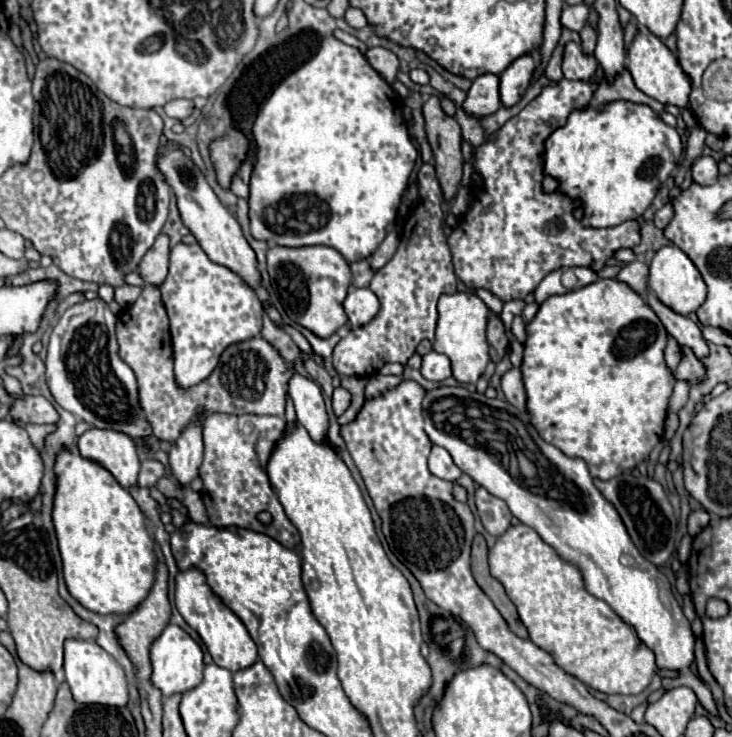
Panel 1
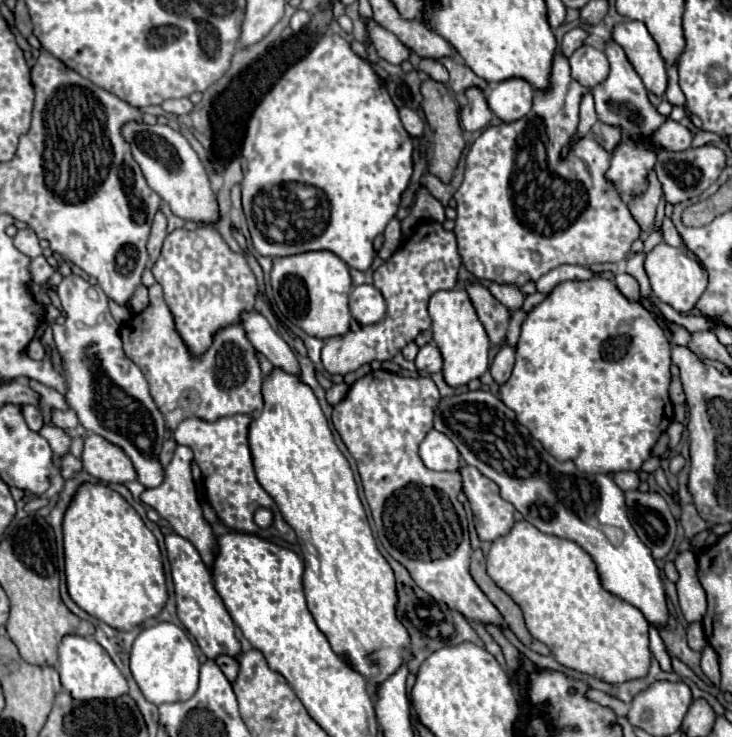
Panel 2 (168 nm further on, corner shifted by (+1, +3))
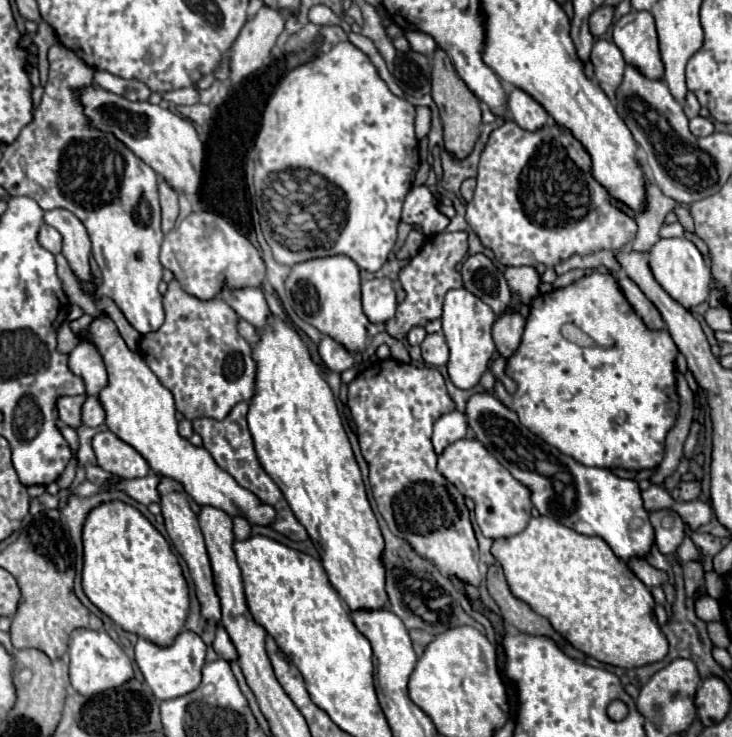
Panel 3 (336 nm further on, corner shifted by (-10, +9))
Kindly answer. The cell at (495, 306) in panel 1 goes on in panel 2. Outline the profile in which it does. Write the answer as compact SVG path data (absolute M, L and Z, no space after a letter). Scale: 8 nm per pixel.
M490 284L490 292L492 296L502 302L510 312L516 312L522 308L524 302L524 294L520 292L520 288L516 286L504 286L504 284Z

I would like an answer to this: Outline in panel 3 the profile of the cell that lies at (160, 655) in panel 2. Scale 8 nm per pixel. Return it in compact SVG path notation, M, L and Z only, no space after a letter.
M183 630L169 648L161 648L145 638L139 638L135 644L135 662L143 672L143 678L155 698L171 700L189 694L201 682L201 668L205 664L205 644L203 640L189 630Z

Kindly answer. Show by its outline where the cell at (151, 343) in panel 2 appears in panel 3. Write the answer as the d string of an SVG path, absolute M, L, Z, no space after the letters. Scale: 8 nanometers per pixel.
M177 280L169 282L169 288L163 296L163 306L163 326L157 332L141 338L139 352L145 358L147 366L153 370L153 374L159 378L159 382L167 390L171 390L175 398L175 408L187 420L195 420L201 416L223 420L237 402L249 402L255 392L255 362L251 358L251 346L237 334L235 310L231 310L231 306L227 306L221 296L215 296L211 300L199 300L187 294Z

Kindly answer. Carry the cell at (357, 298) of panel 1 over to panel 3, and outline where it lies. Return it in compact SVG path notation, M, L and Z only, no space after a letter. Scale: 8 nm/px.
M373 278L361 284L363 292L363 312L365 316L375 322L387 322L395 316L397 300L395 288L389 278Z

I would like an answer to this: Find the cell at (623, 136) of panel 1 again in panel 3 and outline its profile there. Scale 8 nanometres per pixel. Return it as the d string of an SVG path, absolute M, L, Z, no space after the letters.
M695 116L695 118L691 118L689 128L695 136L709 136L713 132L713 122L703 118L703 116Z

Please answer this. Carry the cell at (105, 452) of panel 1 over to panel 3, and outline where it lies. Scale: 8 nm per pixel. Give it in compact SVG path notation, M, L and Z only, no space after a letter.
M109 430L95 434L93 450L97 456L97 464L113 476L143 478L149 474L147 460L133 446L129 446Z

